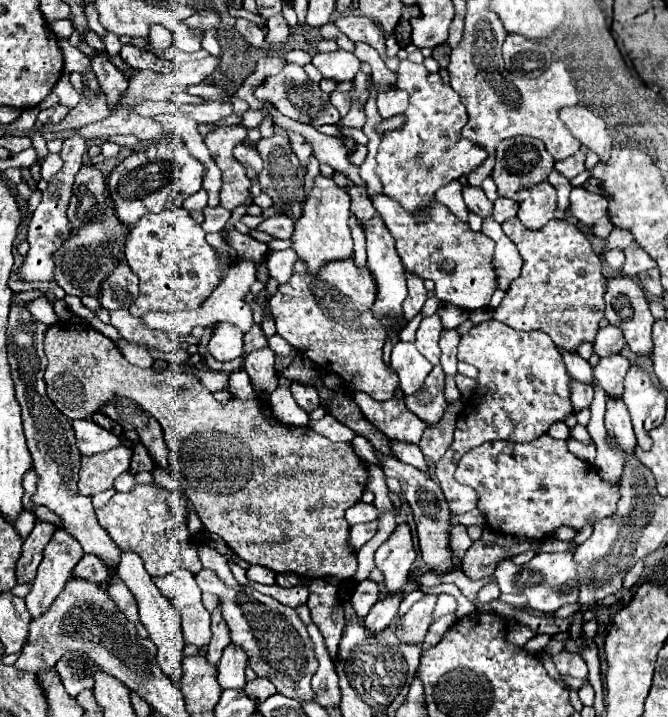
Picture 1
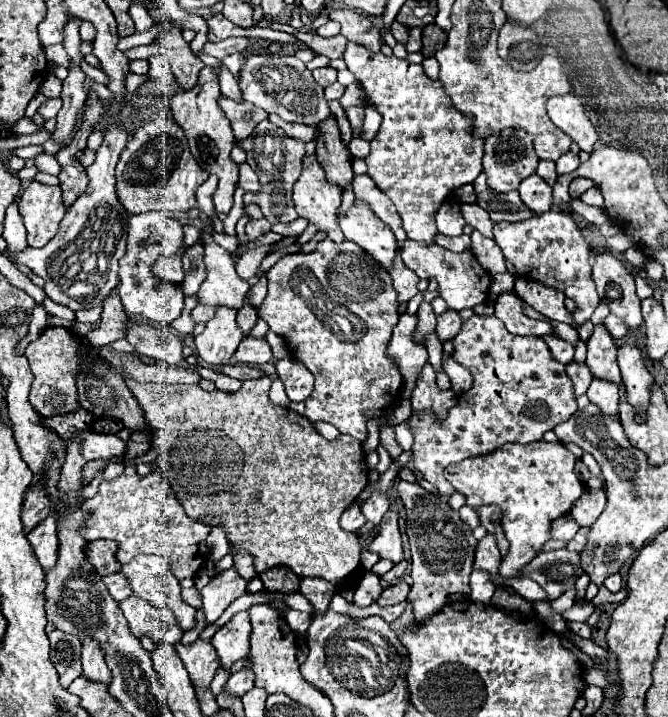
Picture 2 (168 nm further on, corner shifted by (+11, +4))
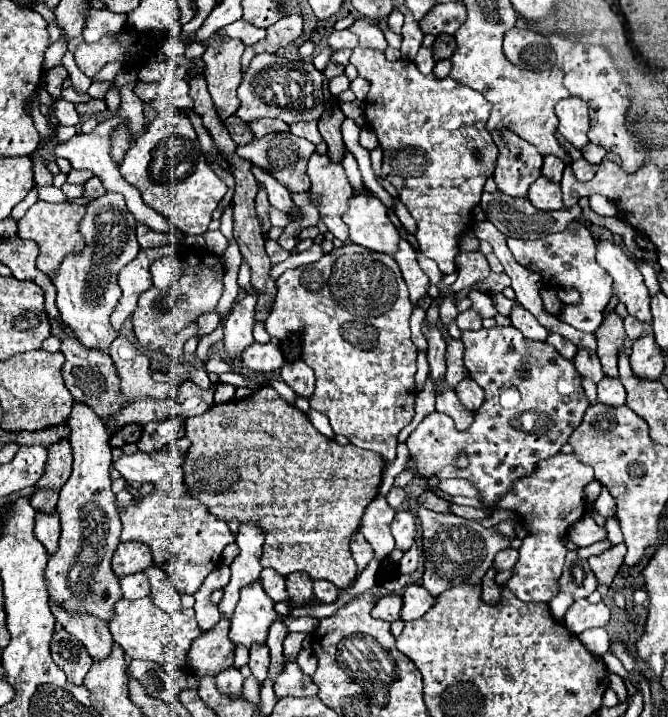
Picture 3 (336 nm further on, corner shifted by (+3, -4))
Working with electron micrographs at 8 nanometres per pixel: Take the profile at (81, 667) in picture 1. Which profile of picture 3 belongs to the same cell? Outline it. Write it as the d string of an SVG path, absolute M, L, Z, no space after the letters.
M59 630L53 634L51 656L55 664L67 674L67 680L75 686L83 684L83 678L93 664L85 646L65 630Z

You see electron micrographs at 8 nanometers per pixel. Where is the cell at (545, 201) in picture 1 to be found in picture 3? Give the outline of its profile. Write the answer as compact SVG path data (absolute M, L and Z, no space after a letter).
M543 176L531 184L527 198L539 210L561 210L563 208L559 184L551 182L551 180L543 178Z

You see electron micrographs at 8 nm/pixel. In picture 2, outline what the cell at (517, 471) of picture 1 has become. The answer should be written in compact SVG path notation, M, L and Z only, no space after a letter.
M541 440L527 446L505 444L489 456L469 458L445 468L445 478L457 492L467 496L471 508L495 504L505 512L503 530L511 548L499 566L501 578L519 578L543 544L551 540L551 522L567 514L583 494L585 484L573 472L573 458L563 444Z

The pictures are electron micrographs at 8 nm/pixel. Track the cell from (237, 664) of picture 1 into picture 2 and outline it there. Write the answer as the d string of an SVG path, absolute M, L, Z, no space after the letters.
M249 612L235 614L223 628L215 632L213 646L221 658L221 666L231 668L233 662L249 654L249 634L251 634Z

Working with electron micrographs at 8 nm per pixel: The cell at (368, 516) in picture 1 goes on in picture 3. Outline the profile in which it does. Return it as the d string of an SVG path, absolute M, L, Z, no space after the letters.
M361 532L353 534L353 538L351 538L351 552L353 552L353 558L357 560L359 572L363 572L367 562L373 558L373 548L371 548L371 544L367 542L367 538Z

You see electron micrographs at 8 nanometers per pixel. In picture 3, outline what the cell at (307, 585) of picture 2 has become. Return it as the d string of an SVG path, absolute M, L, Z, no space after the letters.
M317 580L317 582L313 582L313 594L319 602L335 602L337 594L339 594L339 588L333 586L331 582Z

